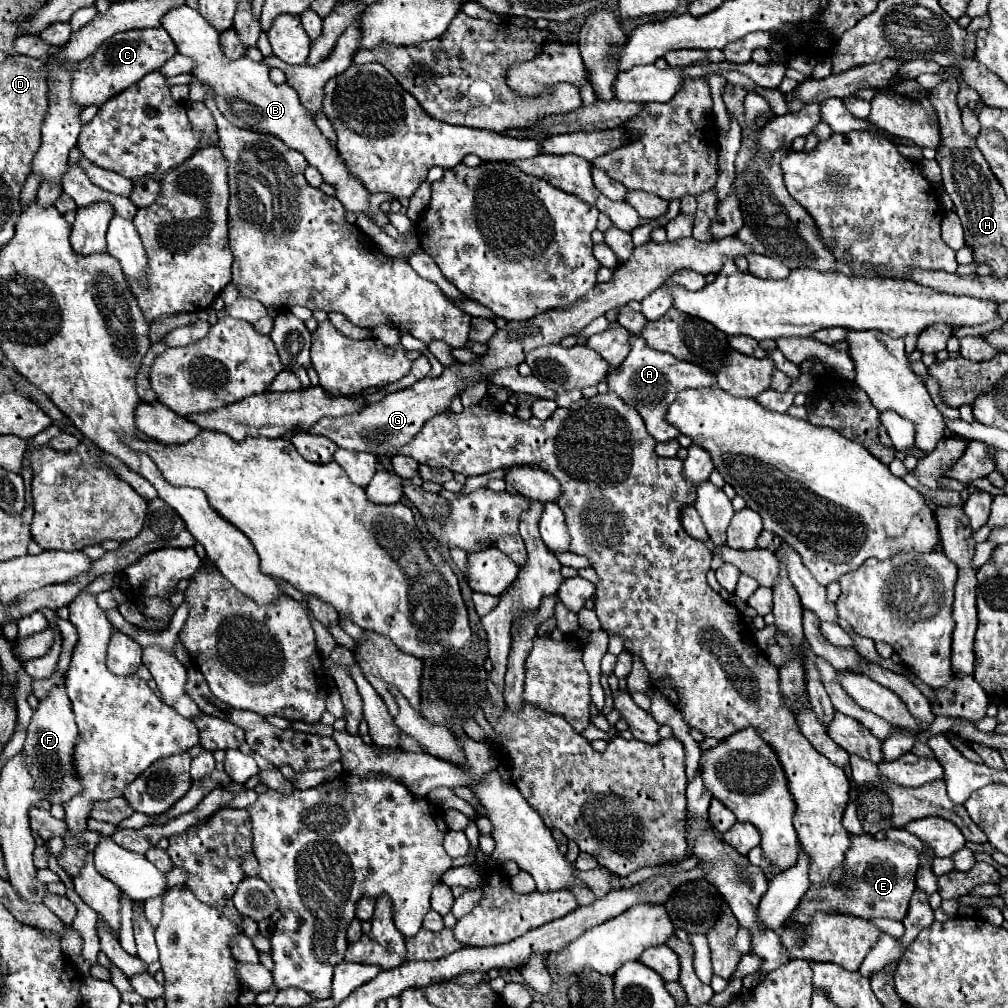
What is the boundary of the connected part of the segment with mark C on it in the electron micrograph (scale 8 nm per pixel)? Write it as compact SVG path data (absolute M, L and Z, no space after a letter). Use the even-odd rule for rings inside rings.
M162 26L114 34L110 40L102 44L100 50L96 50L96 54L80 62L78 68L74 70L72 98L80 108L90 104L102 106L108 98L116 96L116 92L126 90L130 84L136 84L140 78L144 78L148 72L158 70L174 54L176 54L176 44Z

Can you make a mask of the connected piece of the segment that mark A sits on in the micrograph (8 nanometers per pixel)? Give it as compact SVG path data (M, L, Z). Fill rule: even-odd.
M632 334L630 336L630 354L624 360L624 364L620 364L616 370L612 370L606 378L608 382L608 390L614 392L618 398L622 398L628 406L634 406L636 412L642 416L646 430L658 440L658 442L666 442L676 438L680 432L666 422L666 406L662 404L648 404L648 400L674 400L678 396L680 390L686 388L708 388L716 384L714 372L708 372L706 368L692 364L692 362L684 362L674 358L672 354L662 354L654 348L648 348L648 344L644 344L644 340L640 340L640 336Z

